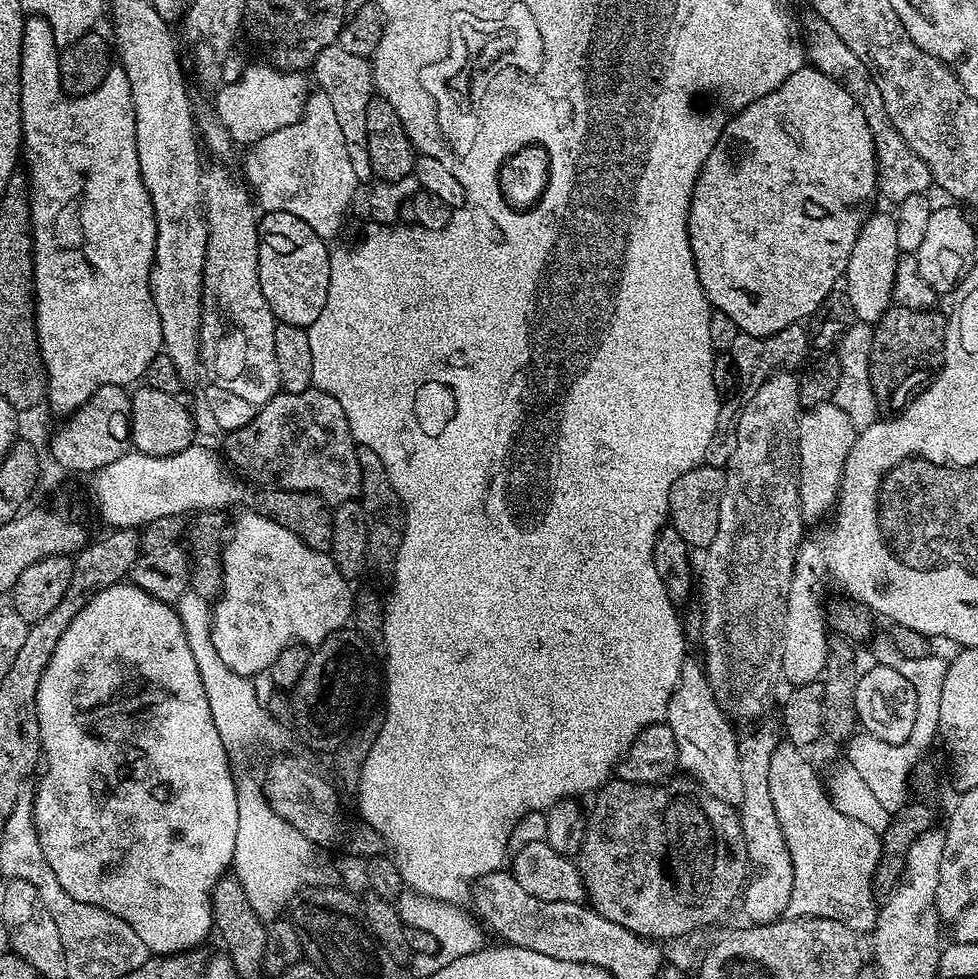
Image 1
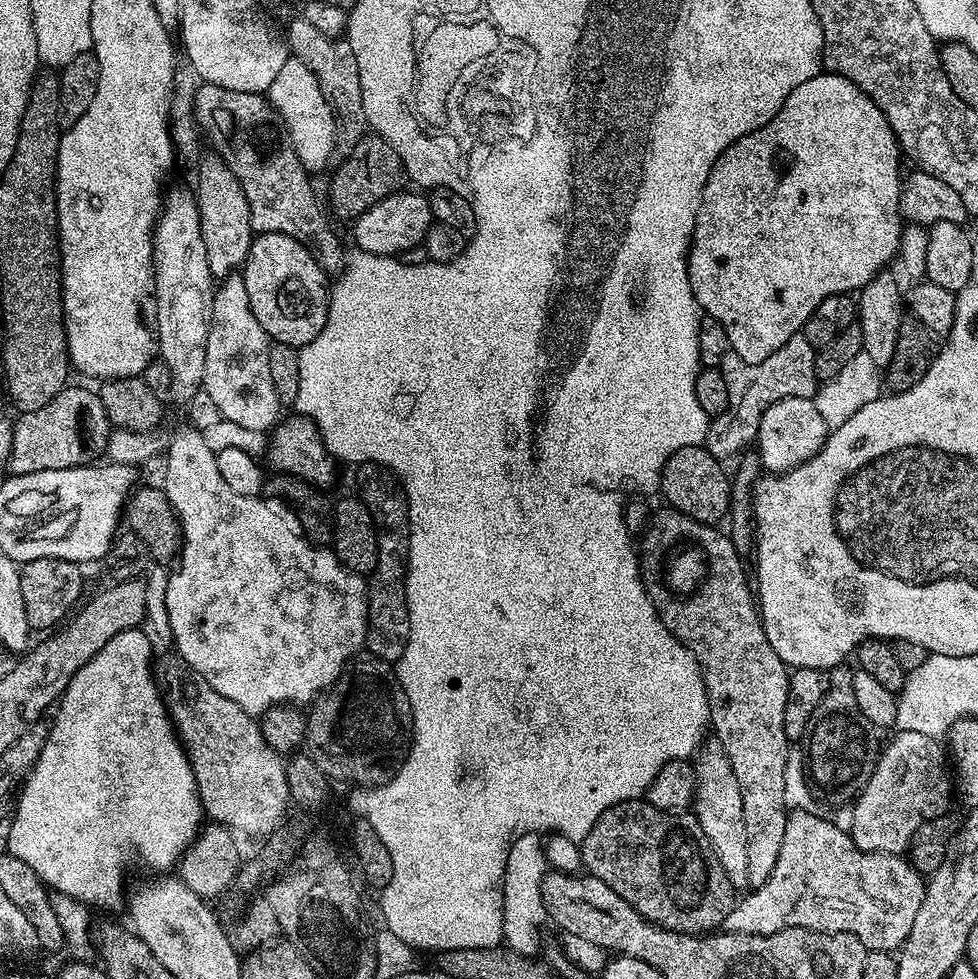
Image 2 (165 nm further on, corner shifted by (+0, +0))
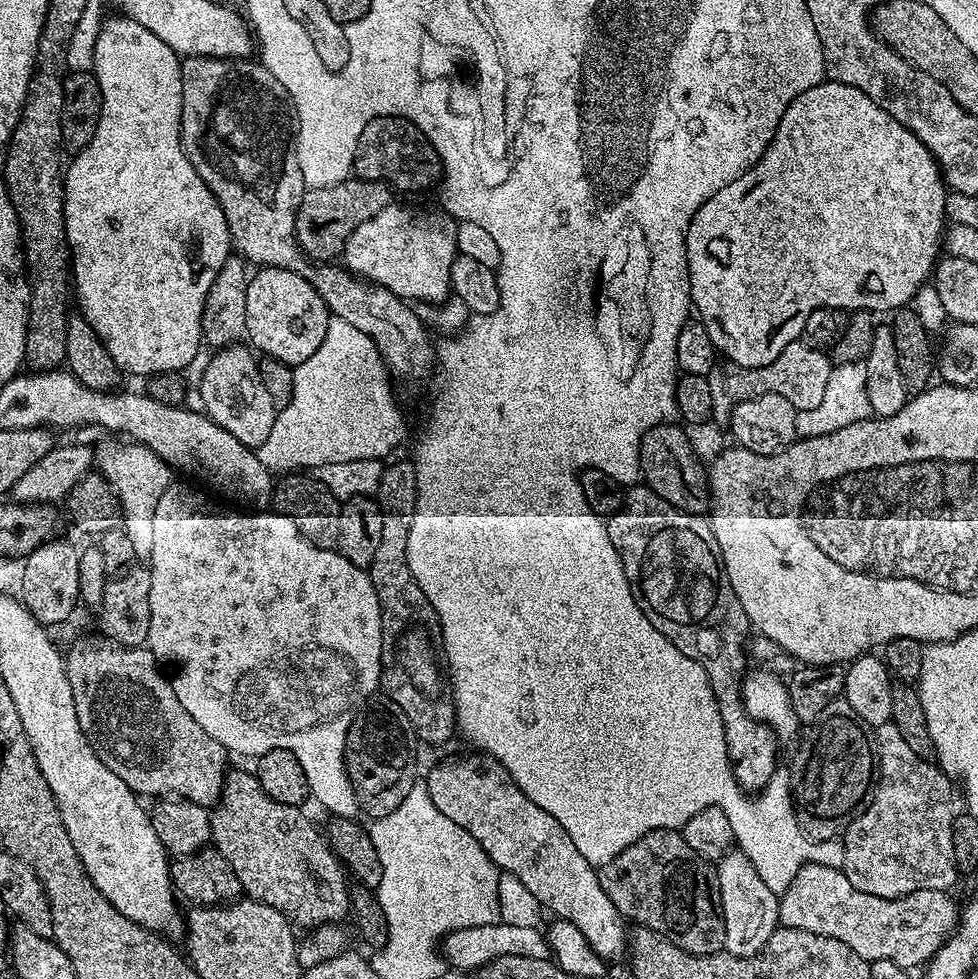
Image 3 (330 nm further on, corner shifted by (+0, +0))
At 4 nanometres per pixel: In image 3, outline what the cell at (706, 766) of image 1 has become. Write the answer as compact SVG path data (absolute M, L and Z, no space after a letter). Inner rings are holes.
M729 850L727 854L720 857L718 867L714 872L714 884L718 889L718 907L721 916L724 917L726 926L726 942L724 947L732 956L756 956L770 942L770 938L776 932L780 924L780 901L777 893L772 892L769 886L759 877L758 870L750 862L750 858L741 850Z

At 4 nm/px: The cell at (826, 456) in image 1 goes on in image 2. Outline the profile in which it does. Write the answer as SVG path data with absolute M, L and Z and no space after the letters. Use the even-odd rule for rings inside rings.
M793 396L782 398L774 402L760 419L754 441L754 448L760 451L759 463L764 463L768 467L767 471L772 474L797 468L799 464L813 460L820 453L824 441L828 439L829 431L826 422L822 422L822 416L818 414L815 399L807 400Z

